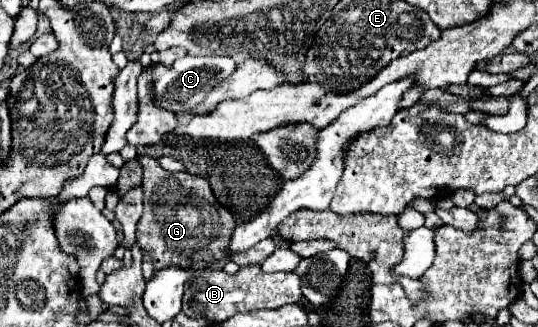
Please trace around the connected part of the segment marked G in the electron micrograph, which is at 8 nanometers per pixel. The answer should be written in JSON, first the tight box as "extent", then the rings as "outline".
{"extent":[137,173,235,271],"outline":[[[145,173],[143,181],[143,215],[137,223],[137,243],[141,251],[151,255],[153,271],[165,265],[189,267],[197,261],[209,261],[209,265],[219,265],[225,259],[225,245],[235,229],[233,215],[217,203],[211,195],[207,179],[185,173],[167,173],[165,179],[155,179],[155,175]]]}

